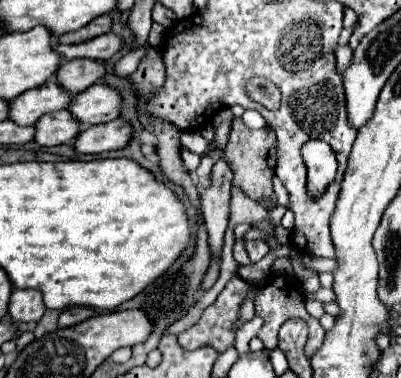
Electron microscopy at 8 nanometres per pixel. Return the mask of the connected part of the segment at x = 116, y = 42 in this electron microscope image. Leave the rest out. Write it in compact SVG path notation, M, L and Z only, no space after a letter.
M108 32L108 34L102 34L94 40L88 40L88 42L82 42L82 44L70 44L70 46L64 46L64 44L56 44L54 50L58 50L58 54L62 54L64 60L74 60L74 58L94 58L94 60L108 60L112 58L116 52L120 52L124 46L124 40L114 34L114 32Z

